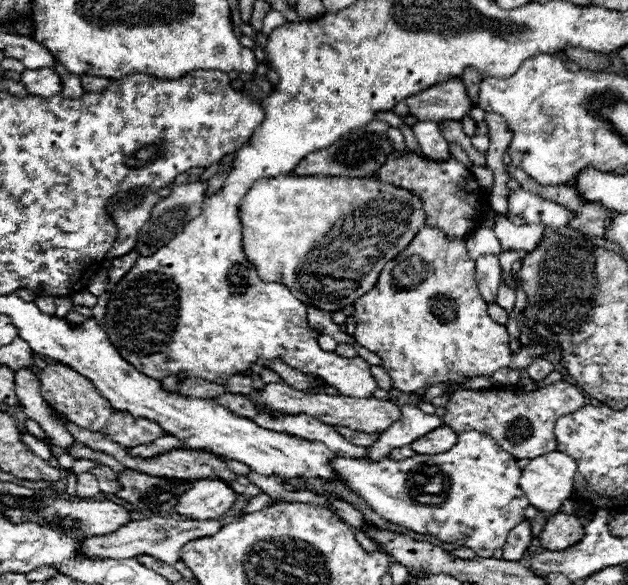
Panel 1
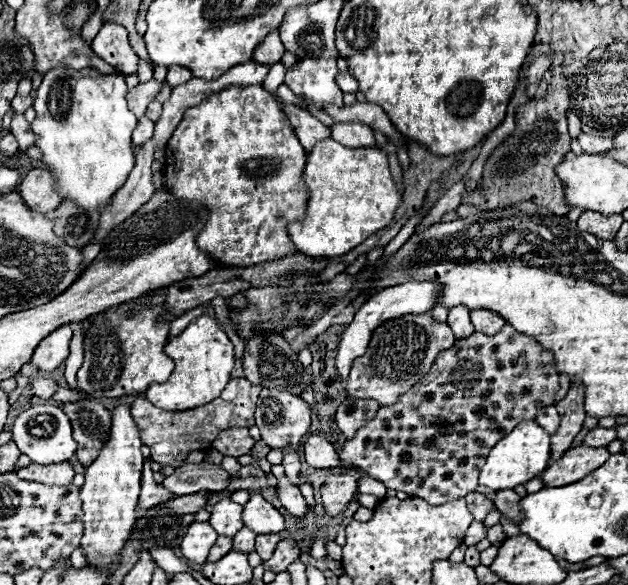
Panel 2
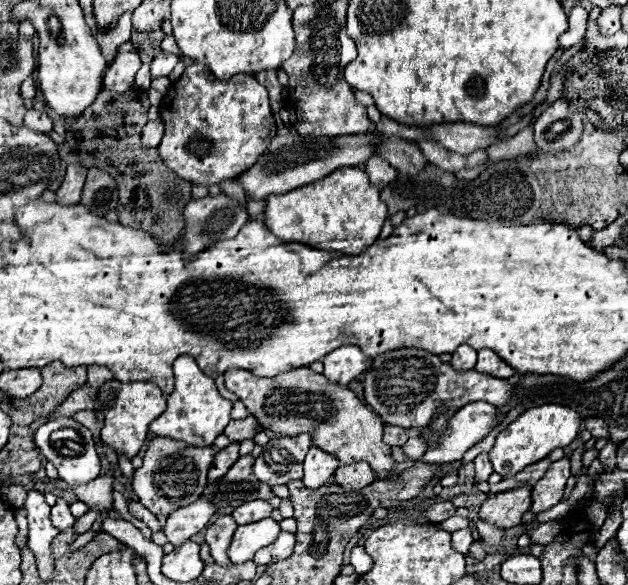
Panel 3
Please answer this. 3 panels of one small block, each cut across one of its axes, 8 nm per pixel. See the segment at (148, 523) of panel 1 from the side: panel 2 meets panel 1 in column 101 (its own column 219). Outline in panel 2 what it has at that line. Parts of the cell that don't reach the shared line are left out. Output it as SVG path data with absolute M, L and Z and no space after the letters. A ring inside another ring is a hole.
M218 536L216 544L210 548L210 554L206 558L206 562L216 562L218 558L222 558L222 554L226 554L232 548L232 538L226 536Z

